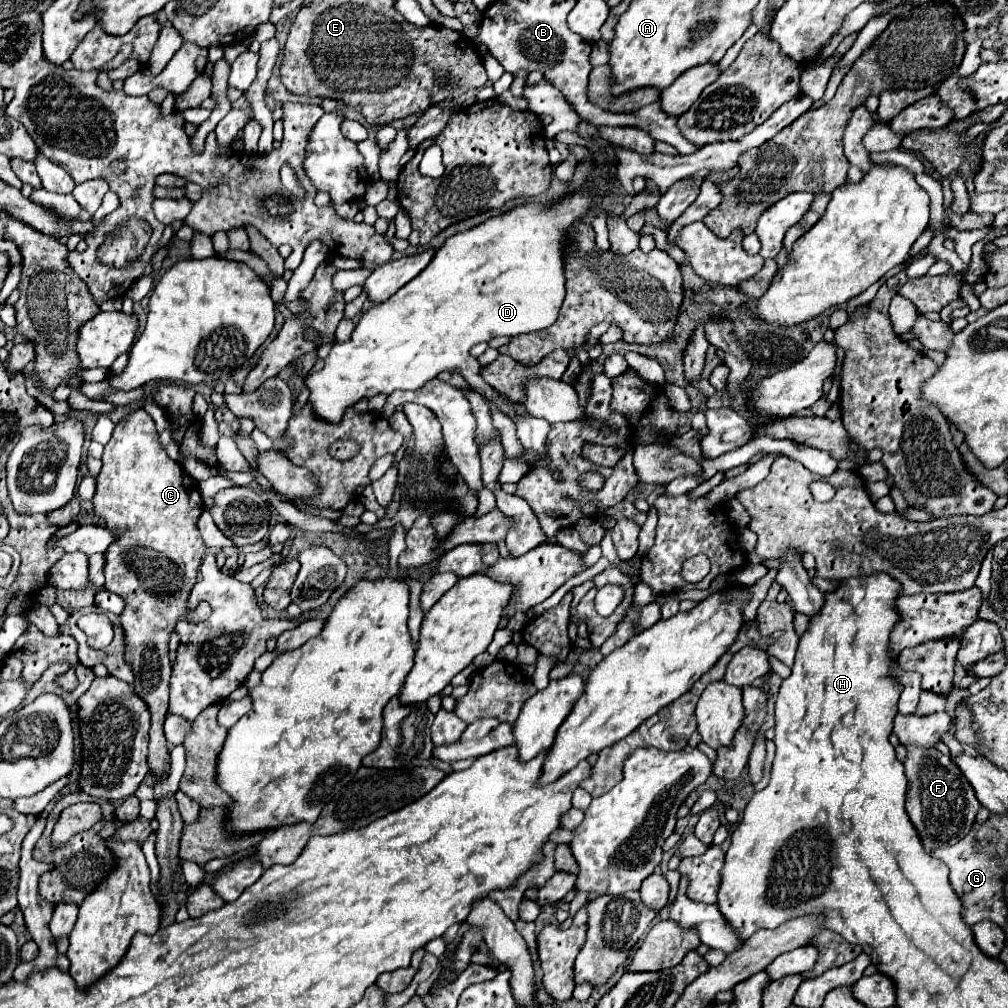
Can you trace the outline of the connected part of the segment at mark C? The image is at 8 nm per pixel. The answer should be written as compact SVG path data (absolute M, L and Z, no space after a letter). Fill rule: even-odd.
M140 409L140 411L134 411L132 415L128 415L124 421L120 421L120 423L116 425L114 433L112 433L112 439L108 441L108 445L106 445L106 449L104 449L104 455L102 455L102 471L100 471L100 475L98 475L98 491L96 491L94 499L92 499L92 505L94 505L94 515L96 515L106 527L110 527L110 531L118 531L118 539L116 539L116 541L108 547L108 551L104 553L104 557L106 557L106 563L104 563L106 583L104 583L104 587L110 589L112 593L118 593L118 595L126 601L126 607L124 607L124 611L122 611L122 615L120 615L120 623L122 623L124 639L126 639L126 663L130 663L130 665L132 665L132 671L134 671L134 679L136 679L136 681L134 681L134 693L136 693L140 699L144 699L144 703L148 705L148 711L150 711L150 715L152 715L152 719L150 719L148 765L150 765L150 771L158 777L156 783L162 783L162 781L166 781L166 777L168 777L168 773L170 773L170 747L168 747L168 741L166 741L164 731L162 731L164 717L166 717L166 713L168 713L170 673L172 673L172 663L170 663L170 659L168 659L168 641L170 641L170 635L172 635L174 625L178 623L178 619L188 617L190 621L206 621L206 619L210 617L210 611L212 611L206 601L202 601L196 609L188 609L188 607L186 607L188 597L190 597L190 591L192 591L192 587L194 587L194 583L196 583L198 567L200 567L202 557L204 557L204 553L206 553L206 545L204 545L204 541L202 541L202 537L200 537L200 533L198 533L198 527L196 527L196 521L198 521L198 517L200 517L200 513L202 513L202 509L204 509L204 501L202 501L202 495L200 495L200 491L198 491L198 481L196 481L194 477L190 477L190 475L182 469L182 465L180 465L178 461L172 461L172 459L168 457L166 449L164 449L162 443L160 443L160 437L158 437L158 431L156 431L156 423L152 421L152 417L150 417L146 411Z

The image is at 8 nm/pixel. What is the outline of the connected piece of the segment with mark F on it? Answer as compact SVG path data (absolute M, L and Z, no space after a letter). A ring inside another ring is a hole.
M912 745L906 749L908 749L908 757L904 761L908 779L906 811L910 821L914 823L926 851L954 845L956 841L960 841L970 833L976 821L980 803L974 795L974 789L962 775L962 771L958 771L956 763L948 755L942 755L938 749L920 749Z

